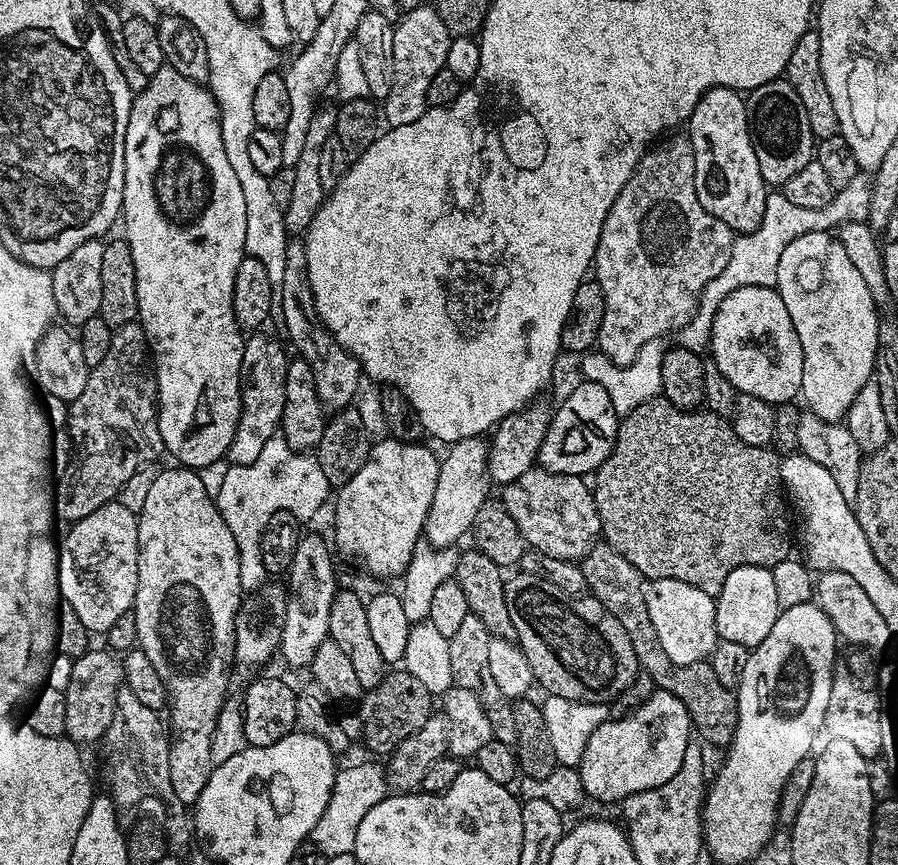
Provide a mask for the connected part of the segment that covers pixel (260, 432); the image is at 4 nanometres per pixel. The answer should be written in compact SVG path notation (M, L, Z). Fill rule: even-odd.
M260 330L249 335L244 341L242 370L240 371L240 417L234 430L234 438L226 453L229 465L249 464L262 454L262 446L277 435L282 418L282 406L286 406L286 370L289 353L284 353L285 345L267 336L267 331Z

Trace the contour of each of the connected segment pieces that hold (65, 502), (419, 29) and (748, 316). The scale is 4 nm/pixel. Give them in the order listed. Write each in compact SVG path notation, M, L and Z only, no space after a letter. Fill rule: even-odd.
M139 322L123 324L113 331L106 358L90 369L86 390L82 390L82 394L68 404L66 432L72 435L72 444L76 447L76 465L56 488L56 512L68 522L86 518L86 514L99 512L102 505L113 503L119 497L122 486L126 486L130 474L151 465L156 462L152 460L162 456L164 443L158 419L154 365L150 359L148 335Z
M421 2L416 8L407 9L394 27L394 86L382 102L382 116L391 127L406 126L422 118L426 102L426 90L434 82L434 74L442 70L453 37L446 30L442 18L431 3Z
M742 286L718 306L712 327L710 360L729 379L741 396L762 398L770 405L787 404L800 396L802 342L790 322L786 302L775 288Z

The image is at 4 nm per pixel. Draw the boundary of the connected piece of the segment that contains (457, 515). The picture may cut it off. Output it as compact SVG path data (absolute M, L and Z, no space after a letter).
M471 436L457 440L447 449L448 453L443 453L438 470L438 486L434 489L434 502L430 502L430 514L424 523L427 543L433 548L459 545L459 540L471 533L478 510L482 510L485 500L490 496L489 447L487 439Z

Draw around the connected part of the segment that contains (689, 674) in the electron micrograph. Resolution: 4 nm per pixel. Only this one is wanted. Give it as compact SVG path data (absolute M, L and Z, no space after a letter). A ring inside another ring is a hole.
M597 542L579 561L582 574L588 583L588 592L622 622L622 630L630 634L630 646L634 646L634 654L638 658L641 669L650 674L657 689L668 691L681 700L689 711L692 727L698 733L701 741L709 740L712 744L727 746L732 743L734 732L738 726L738 706L736 693L733 689L722 686L714 675L711 663L699 660L693 664L675 664L670 662L666 650L662 650L662 642L658 642L658 633L654 630L654 622L646 610L645 577L638 569L630 566L622 554L618 554L606 542ZM704 739L704 740L703 740Z

